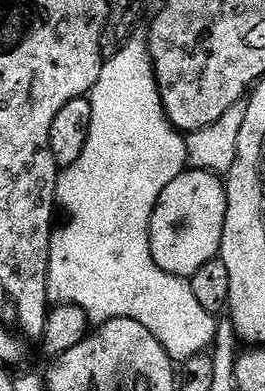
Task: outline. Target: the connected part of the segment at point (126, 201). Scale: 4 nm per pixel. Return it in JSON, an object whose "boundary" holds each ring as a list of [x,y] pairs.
{"boundary":[[[141,29],[135,30],[127,39],[130,40],[111,59],[109,56],[103,62],[102,68],[100,69],[100,77],[88,96],[92,105],[92,129],[88,133],[88,145],[84,145],[84,153],[80,153],[80,157],[76,157],[76,165],[61,168],[58,177],[58,184],[56,185],[58,197],[56,203],[60,208],[61,214],[63,211],[70,220],[67,221],[66,227],[59,226],[55,230],[54,237],[50,241],[50,260],[48,261],[46,292],[48,293],[51,304],[61,305],[63,303],[71,303],[82,310],[86,318],[94,325],[101,325],[113,319],[140,321],[140,325],[144,325],[144,329],[148,329],[148,333],[152,333],[152,337],[156,337],[156,341],[160,341],[160,345],[168,353],[168,357],[173,359],[175,364],[180,365],[184,361],[188,361],[188,357],[196,357],[213,347],[214,334],[217,333],[217,322],[215,316],[210,315],[208,309],[203,309],[196,302],[196,297],[192,297],[192,289],[187,280],[164,273],[156,265],[156,261],[152,256],[150,256],[150,222],[152,221],[152,213],[160,201],[160,193],[164,193],[164,189],[168,189],[168,185],[172,185],[172,181],[176,181],[176,177],[180,177],[180,173],[187,170],[188,164],[195,171],[212,171],[219,177],[225,176],[230,172],[232,165],[236,161],[236,145],[240,141],[240,125],[244,125],[246,103],[241,102],[232,105],[232,109],[228,109],[228,113],[224,113],[224,117],[220,117],[220,121],[212,121],[212,125],[204,125],[204,129],[191,131],[187,135],[183,134],[183,132],[176,130],[170,124],[166,116],[166,110],[162,104],[160,89],[158,88],[154,66],[150,57],[150,44],[148,42],[147,32],[145,30],[141,31]]]}

